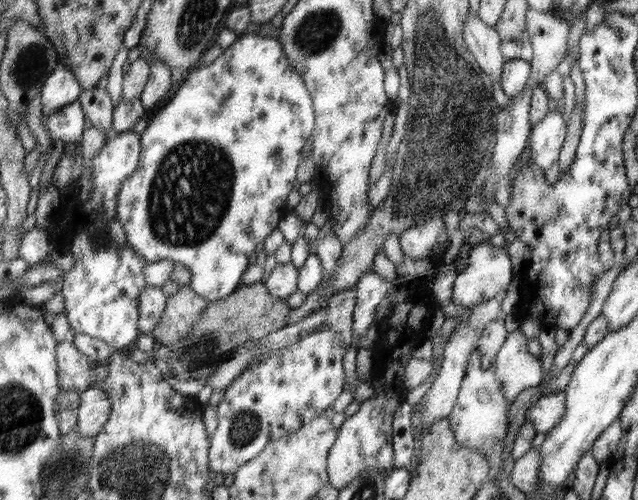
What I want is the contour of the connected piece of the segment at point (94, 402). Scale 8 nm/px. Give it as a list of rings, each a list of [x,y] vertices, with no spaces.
[[[93,385],[80,394],[75,431],[88,437],[99,434],[109,418],[110,410],[111,403],[107,394]]]

